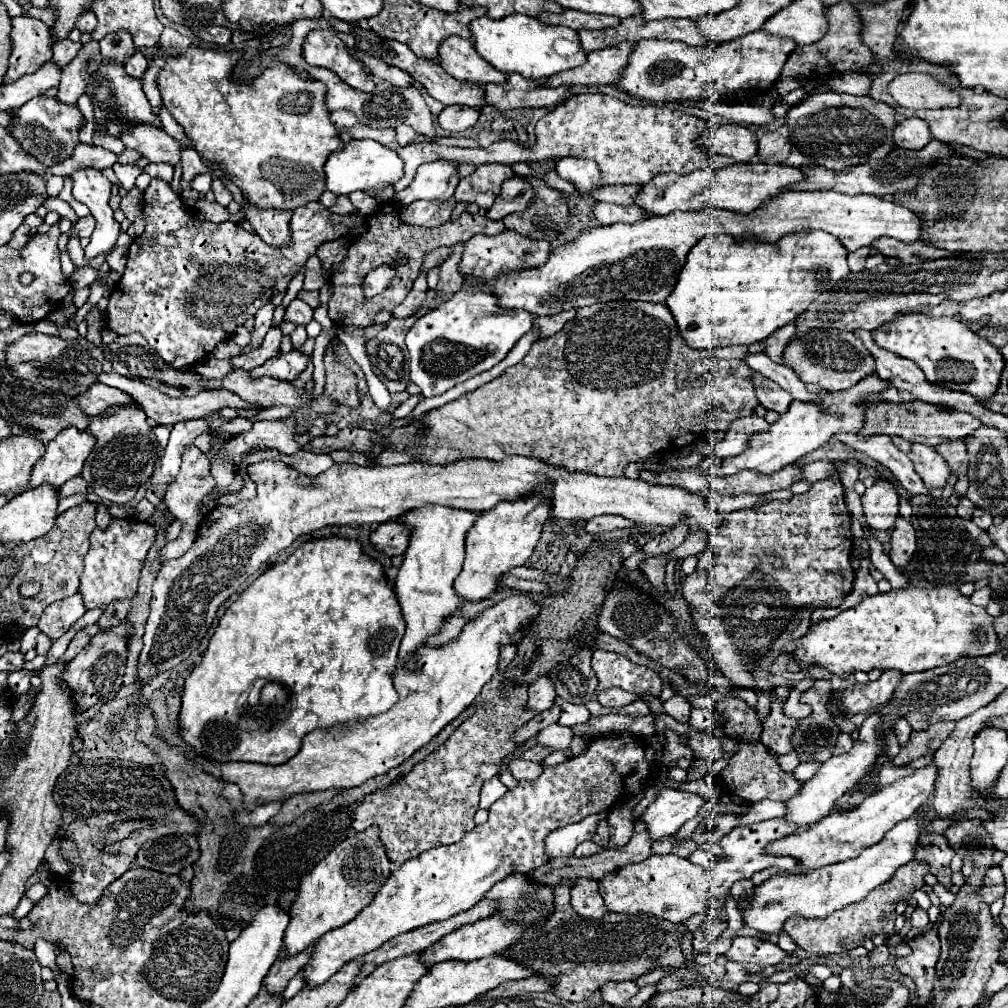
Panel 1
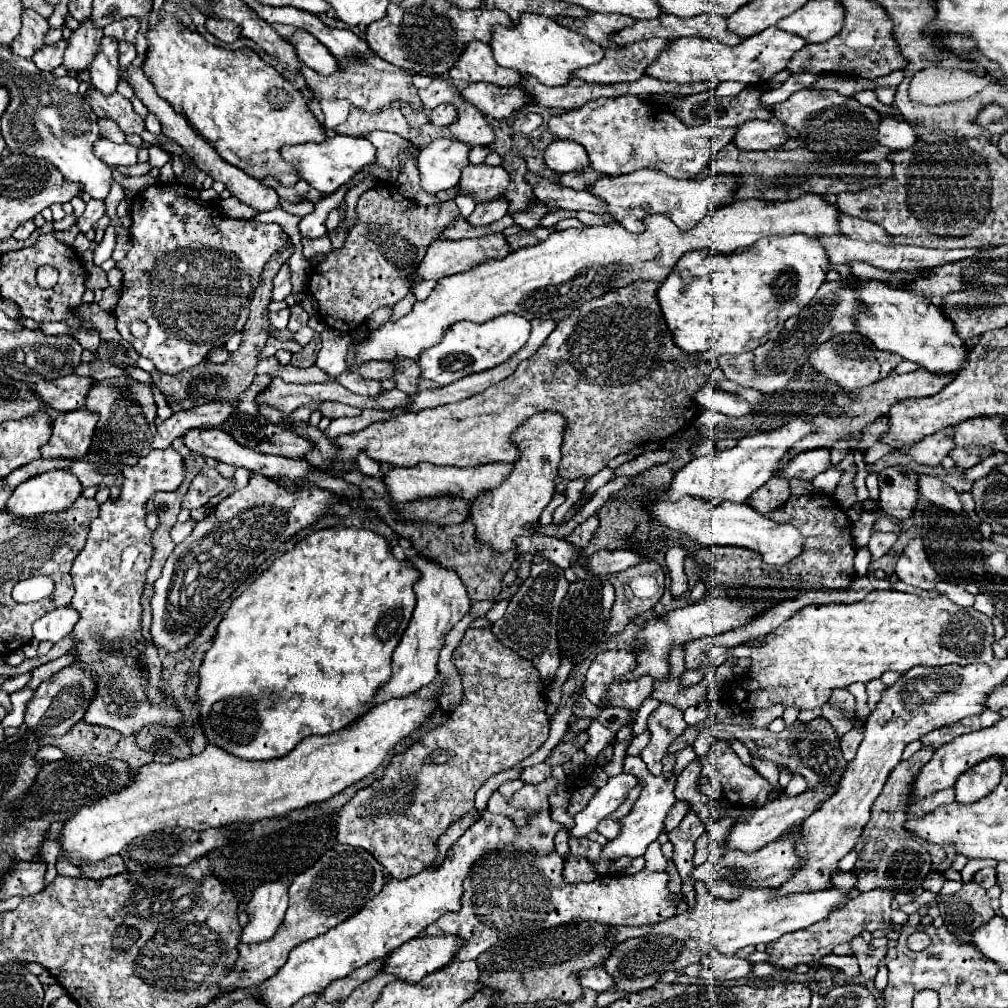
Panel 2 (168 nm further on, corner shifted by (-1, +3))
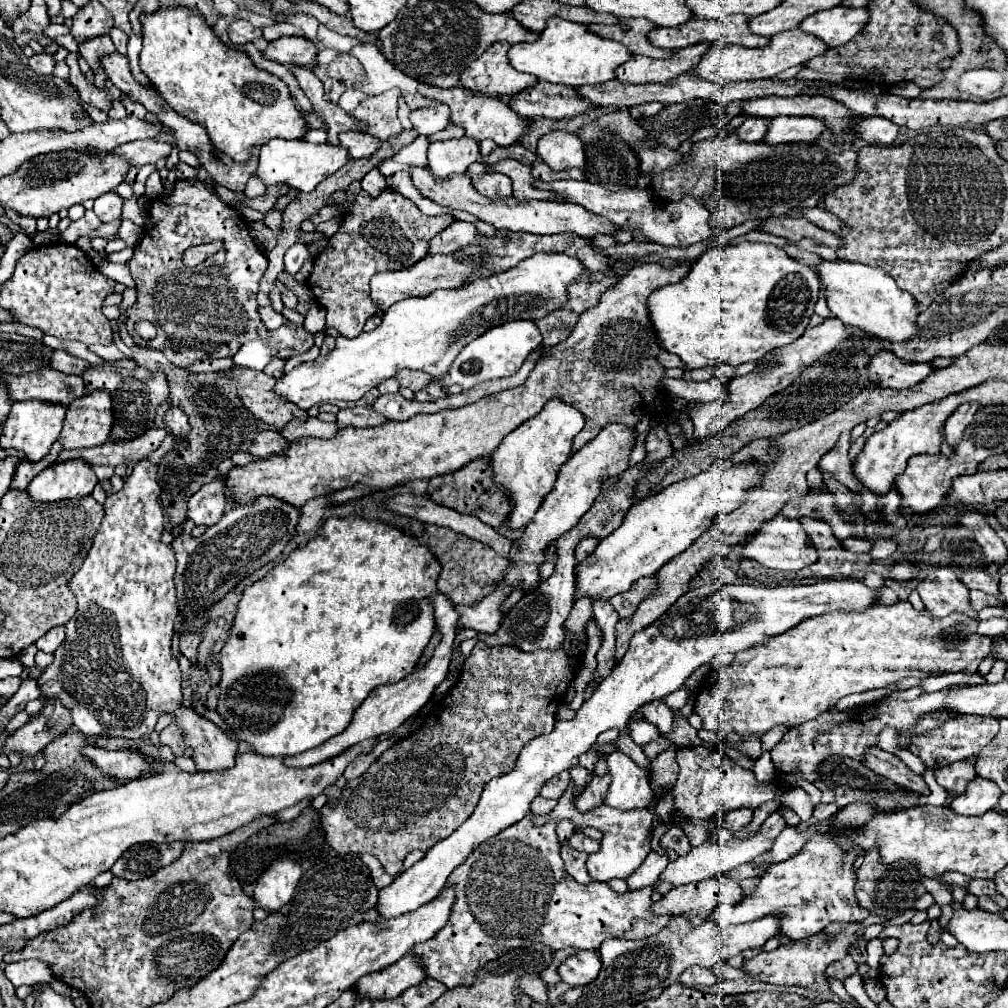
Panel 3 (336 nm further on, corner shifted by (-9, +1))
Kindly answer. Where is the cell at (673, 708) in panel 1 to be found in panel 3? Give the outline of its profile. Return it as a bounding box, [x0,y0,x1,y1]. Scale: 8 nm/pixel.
[643,700,673,734]

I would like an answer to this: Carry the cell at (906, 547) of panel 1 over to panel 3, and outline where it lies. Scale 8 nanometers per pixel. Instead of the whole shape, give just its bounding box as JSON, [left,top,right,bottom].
[917,566,977,618]

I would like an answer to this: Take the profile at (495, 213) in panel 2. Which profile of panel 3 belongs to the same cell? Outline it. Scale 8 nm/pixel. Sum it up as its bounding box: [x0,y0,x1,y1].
[431,220,479,254]

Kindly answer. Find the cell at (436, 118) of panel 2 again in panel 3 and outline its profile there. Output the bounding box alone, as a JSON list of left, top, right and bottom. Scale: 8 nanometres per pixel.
[411,104,451,134]

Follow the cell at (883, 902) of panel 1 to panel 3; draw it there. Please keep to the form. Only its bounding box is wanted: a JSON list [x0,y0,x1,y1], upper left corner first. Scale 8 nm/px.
[743,922,865,992]

